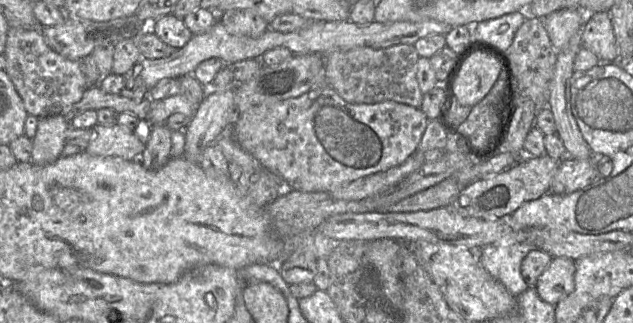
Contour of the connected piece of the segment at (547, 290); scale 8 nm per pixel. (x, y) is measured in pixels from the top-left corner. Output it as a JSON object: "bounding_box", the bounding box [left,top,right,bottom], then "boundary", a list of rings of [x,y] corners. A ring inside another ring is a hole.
{"bounding_box":[535,257,575,305],"boundary":[[[554,257],[535,285],[539,297],[556,305],[571,294],[575,287],[575,260],[566,257]]]}

